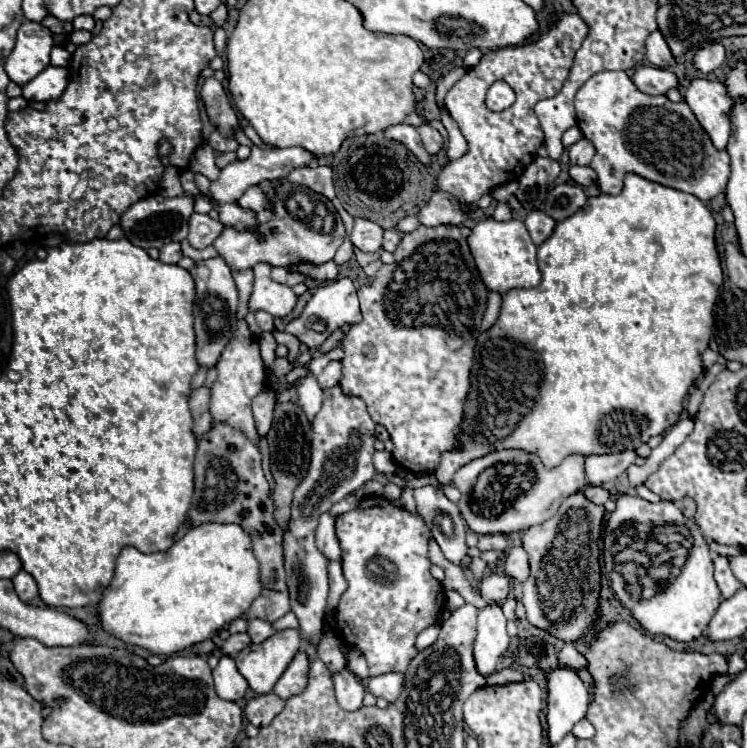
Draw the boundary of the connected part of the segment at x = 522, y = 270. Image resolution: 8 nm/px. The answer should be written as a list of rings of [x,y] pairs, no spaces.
[[[492,218],[478,222],[468,236],[468,246],[478,266],[478,272],[488,290],[506,294],[512,288],[534,288],[540,284],[540,270],[536,264],[536,246],[520,220],[496,222]]]

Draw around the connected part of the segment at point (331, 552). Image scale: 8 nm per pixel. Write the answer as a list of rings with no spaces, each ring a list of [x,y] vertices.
[[[322,514],[316,530],[316,542],[328,560],[340,560],[340,542],[336,538],[336,516]]]

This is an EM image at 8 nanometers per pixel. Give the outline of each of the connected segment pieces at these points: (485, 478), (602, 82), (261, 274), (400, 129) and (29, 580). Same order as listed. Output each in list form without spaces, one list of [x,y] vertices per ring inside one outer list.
[[[496,450],[482,458],[476,458],[462,466],[454,476],[454,486],[462,492],[462,498],[458,502],[458,508],[462,512],[462,518],[470,526],[472,532],[504,532],[512,534],[518,530],[526,530],[534,524],[542,524],[546,518],[552,518],[570,494],[576,494],[586,486],[584,476],[584,456],[572,454],[568,456],[560,466],[546,468],[542,460],[536,454],[524,452],[524,450]]]
[[[598,72],[578,90],[574,106],[584,138],[590,138],[596,148],[590,166],[598,174],[602,192],[618,194],[626,172],[694,194],[700,200],[724,192],[730,156],[726,150],[714,148],[684,100],[670,102],[666,96],[642,94],[626,72]]]
[[[266,264],[256,266],[254,288],[252,288],[248,306],[252,312],[264,310],[272,316],[284,318],[296,306],[296,294],[290,290],[290,286],[274,282],[270,278],[270,270],[272,270],[272,266],[266,266]]]
[[[408,124],[390,126],[390,130],[384,130],[384,136],[386,138],[392,138],[396,142],[402,142],[424,166],[430,166],[432,164],[432,156],[424,150],[422,140],[420,140],[420,134],[418,134],[418,130],[414,126],[408,126]]]
[[[20,570],[20,572],[12,578],[12,582],[14,582],[14,590],[16,590],[16,594],[18,594],[18,598],[20,598],[22,602],[30,602],[32,598],[38,596],[38,586],[36,586],[34,578],[32,578],[30,574],[26,574],[24,570]]]

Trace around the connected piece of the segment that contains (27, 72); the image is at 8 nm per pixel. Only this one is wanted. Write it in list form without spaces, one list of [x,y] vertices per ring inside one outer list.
[[[22,22],[12,54],[4,68],[12,82],[24,86],[50,66],[50,50],[54,46],[52,32],[38,22]]]

